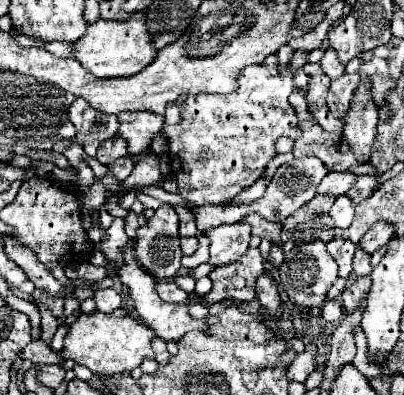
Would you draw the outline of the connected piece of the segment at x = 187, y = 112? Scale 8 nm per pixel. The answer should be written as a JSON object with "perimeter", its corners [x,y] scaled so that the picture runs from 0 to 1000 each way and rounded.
{"perimeter":[[[688,142],[658,147],[649,162],[614,167],[599,182],[594,218],[574,238],[485,238],[465,243],[446,273],[450,309],[436,319],[403,319],[401,339],[416,354],[421,425],[426,446],[441,461],[441,491],[480,522],[500,516],[540,516],[564,501],[579,501],[604,476],[624,471],[649,441],[663,410],[688,390],[678,365],[688,349],[713,344],[733,354],[743,334],[743,309],[728,273],[713,258],[718,233],[728,228],[723,182],[713,172],[693,177]]]}

